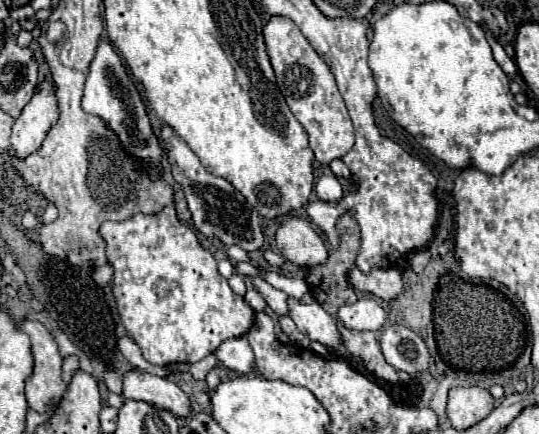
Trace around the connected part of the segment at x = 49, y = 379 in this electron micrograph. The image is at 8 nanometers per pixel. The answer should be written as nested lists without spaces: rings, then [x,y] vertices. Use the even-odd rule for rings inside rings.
[[[23,320],[21,330],[31,338],[31,350],[35,356],[33,376],[27,380],[27,402],[35,412],[47,412],[51,404],[59,404],[67,384],[61,378],[63,356],[59,354],[57,342],[51,332],[35,320]]]

